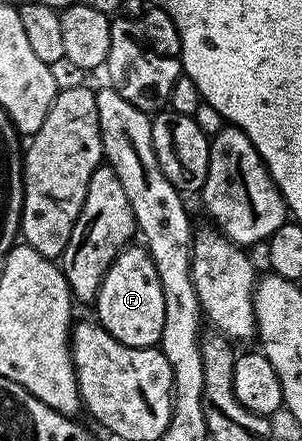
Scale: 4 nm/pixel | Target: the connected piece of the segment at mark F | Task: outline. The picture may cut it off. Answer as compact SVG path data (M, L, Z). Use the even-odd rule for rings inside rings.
M130 244L111 263L97 293L95 308L96 320L112 337L119 339L119 343L152 349L160 342L165 314L163 287L159 283L155 263L144 244Z

